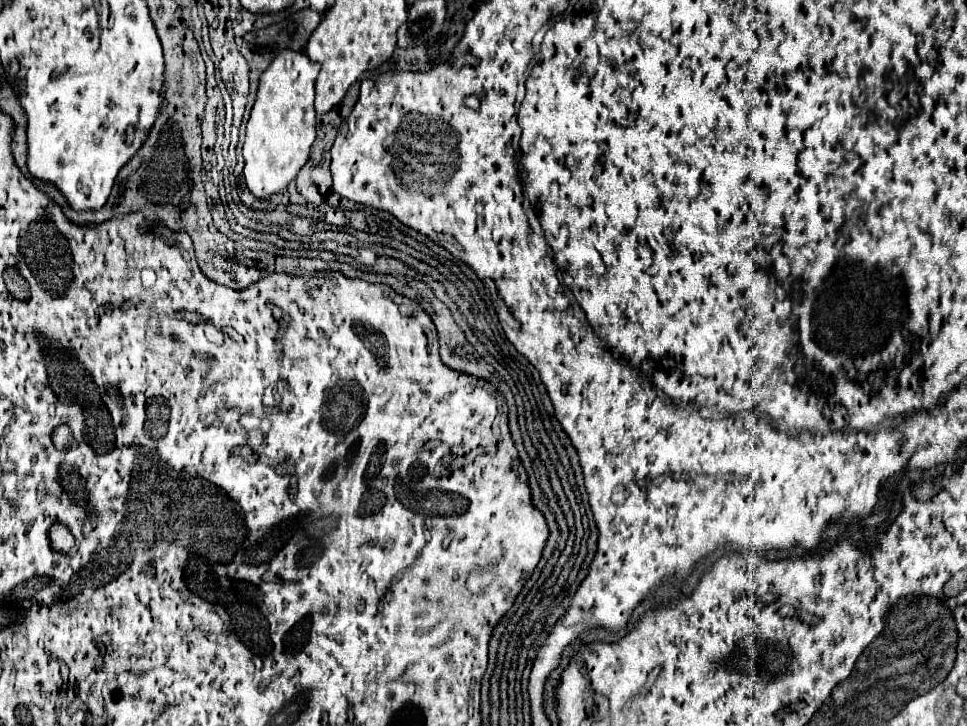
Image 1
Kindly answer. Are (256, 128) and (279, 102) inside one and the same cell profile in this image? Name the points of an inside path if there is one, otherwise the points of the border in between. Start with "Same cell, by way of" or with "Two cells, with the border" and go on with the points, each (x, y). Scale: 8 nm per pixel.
Same cell, by way of (258, 109)

